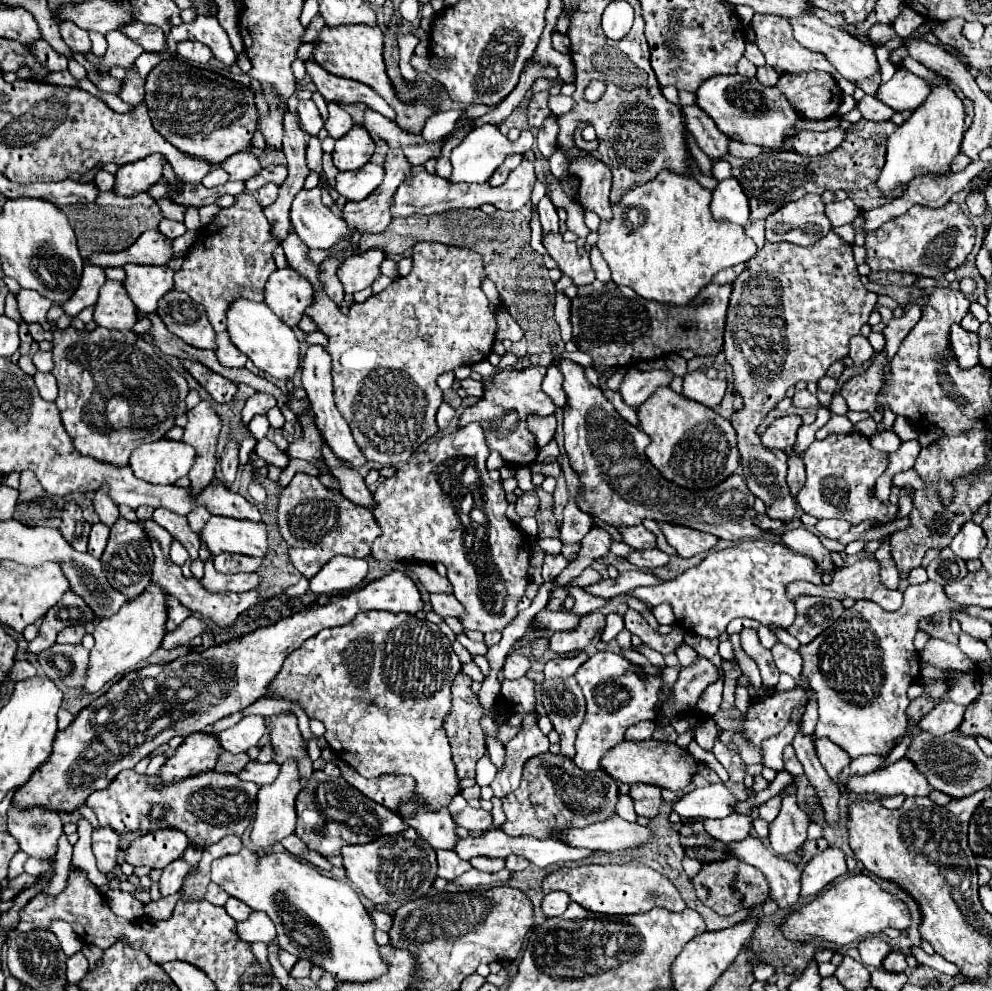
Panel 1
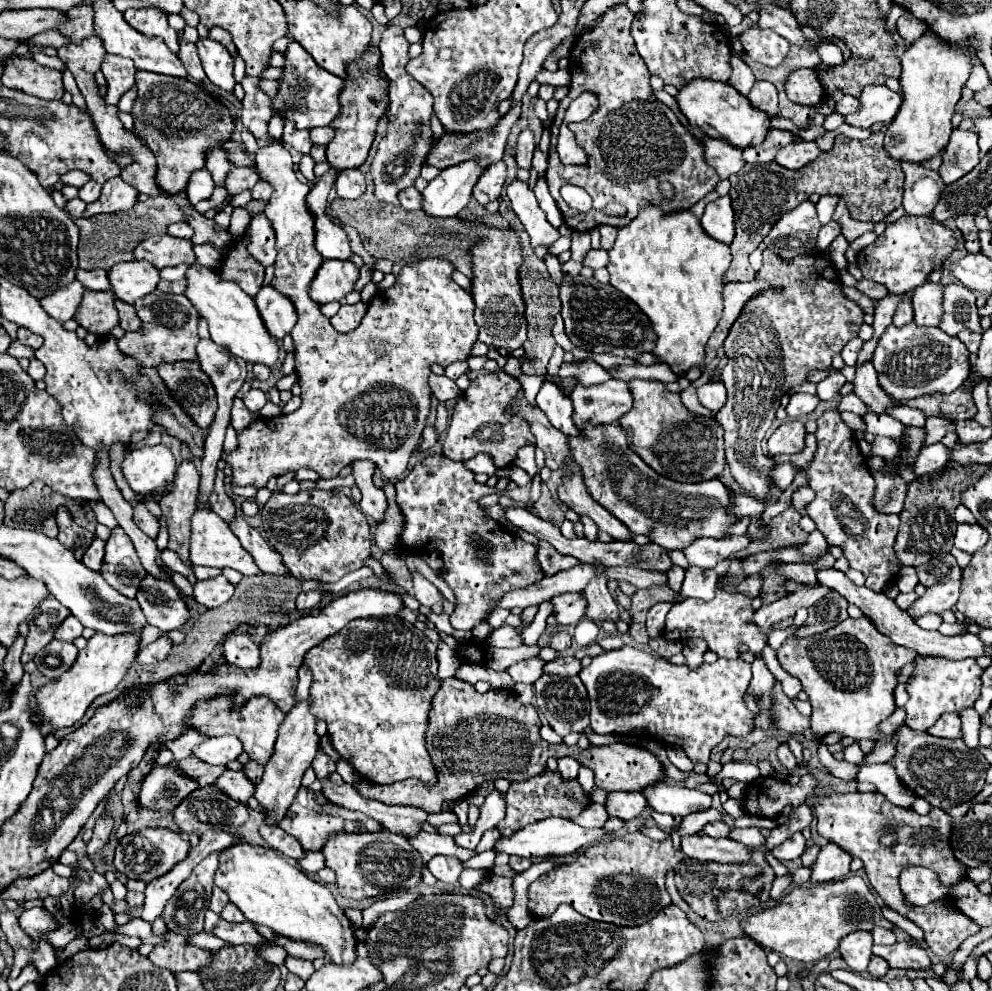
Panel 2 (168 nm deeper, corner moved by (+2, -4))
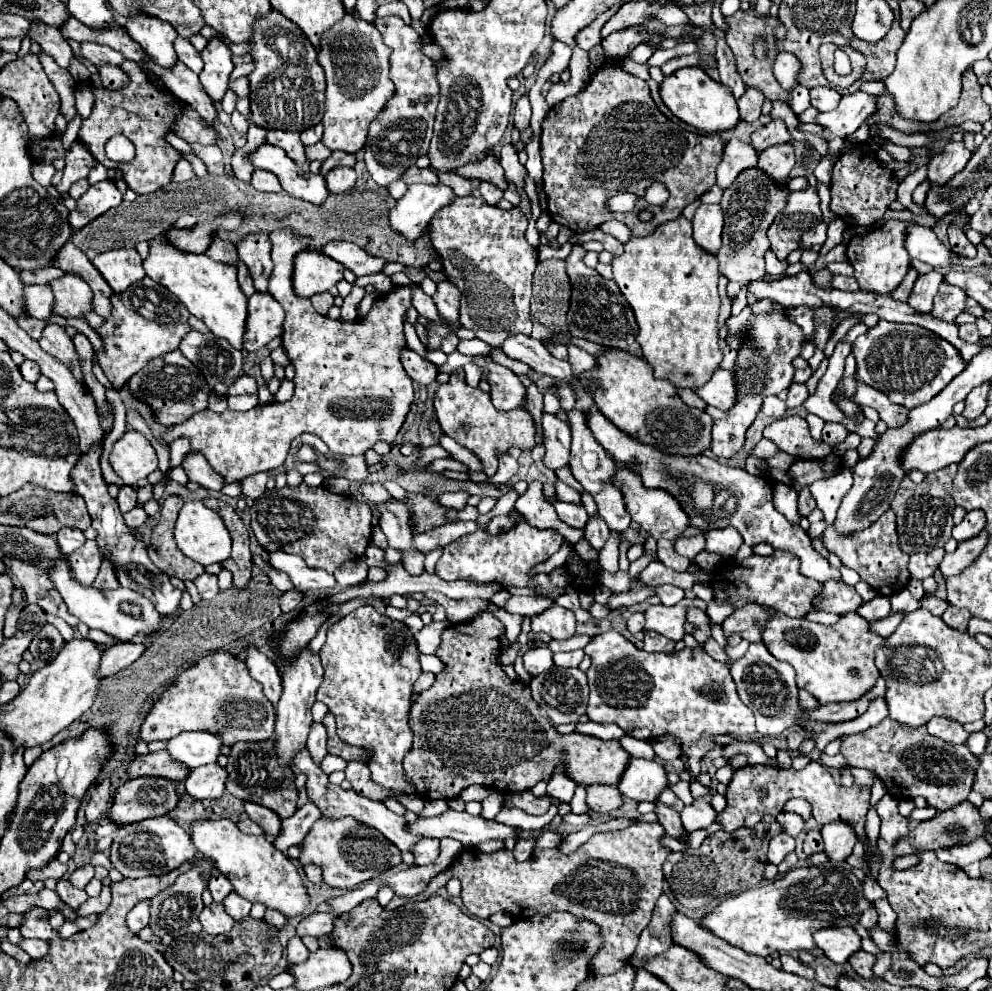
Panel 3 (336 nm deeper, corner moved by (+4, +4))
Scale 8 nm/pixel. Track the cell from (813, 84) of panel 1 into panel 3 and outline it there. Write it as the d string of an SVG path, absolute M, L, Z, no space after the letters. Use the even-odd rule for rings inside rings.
M779 52L777 58L775 58L775 78L777 82L785 88L785 90L793 90L797 88L797 76L801 72L801 62L799 58L795 58L795 54L789 54L789 52Z

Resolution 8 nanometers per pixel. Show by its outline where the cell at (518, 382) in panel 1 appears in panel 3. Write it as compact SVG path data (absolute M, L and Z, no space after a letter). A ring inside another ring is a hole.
M463 370L451 372L449 382L439 386L433 404L441 430L451 436L457 444L471 450L483 462L483 472L487 476L493 476L497 472L497 454L509 452L511 446L517 446L521 450L533 450L535 446L535 424L531 416L525 410L495 410L495 406L491 404L491 394L483 392L479 386L469 386Z

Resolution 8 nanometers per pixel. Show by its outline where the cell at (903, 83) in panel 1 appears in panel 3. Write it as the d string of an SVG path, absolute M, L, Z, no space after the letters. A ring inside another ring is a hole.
M857 90L853 94L843 96L837 110L821 112L817 116L817 124L827 128L825 140L831 140L835 136L845 138L847 134L855 132L867 118L871 118L875 110L877 110L877 96Z

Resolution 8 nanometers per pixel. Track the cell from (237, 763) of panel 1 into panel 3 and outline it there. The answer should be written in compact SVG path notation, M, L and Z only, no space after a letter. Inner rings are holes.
M167 750L151 752L147 756L135 756L135 760L129 766L129 778L139 778L139 776L163 776L171 780L181 780L185 782L187 774L191 768L183 766L181 762L173 760Z

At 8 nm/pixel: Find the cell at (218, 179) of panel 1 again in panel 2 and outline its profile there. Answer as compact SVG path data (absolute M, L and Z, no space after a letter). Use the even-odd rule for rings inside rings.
M195 170L189 178L189 186L187 186L185 192L187 192L187 198L193 204L197 204L197 202L207 200L211 196L213 186L215 186L215 182L213 182L213 178L207 170Z

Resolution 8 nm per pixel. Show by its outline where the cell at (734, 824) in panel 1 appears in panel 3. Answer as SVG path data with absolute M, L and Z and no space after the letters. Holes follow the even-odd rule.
M695 800L691 806L685 806L681 812L681 822L687 832L709 828L717 820L717 812L705 800Z

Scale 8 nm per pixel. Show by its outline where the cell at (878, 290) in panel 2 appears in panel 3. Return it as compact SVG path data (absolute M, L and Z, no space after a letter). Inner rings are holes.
M833 276L833 288L839 288L839 290L847 290L847 292L859 292L861 286L859 282L853 278L853 276Z

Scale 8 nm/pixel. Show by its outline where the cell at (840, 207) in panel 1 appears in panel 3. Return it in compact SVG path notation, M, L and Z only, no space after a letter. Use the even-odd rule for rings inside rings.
M817 224L815 228L807 230L807 234L803 234L803 246L811 246L811 244L823 244L827 238L827 224Z

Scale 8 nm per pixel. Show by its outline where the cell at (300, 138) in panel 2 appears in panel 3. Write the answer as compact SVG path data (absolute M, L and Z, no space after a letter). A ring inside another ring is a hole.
M271 130L267 134L267 142L283 148L295 162L305 160L305 146L301 144L301 138L299 138L297 130L293 130L293 132L289 132L289 130Z

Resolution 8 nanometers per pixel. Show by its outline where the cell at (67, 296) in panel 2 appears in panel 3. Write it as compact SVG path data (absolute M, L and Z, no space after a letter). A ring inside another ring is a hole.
M33 284L25 286L25 298L27 298L27 314L39 320L47 320L53 316L53 288L49 284Z

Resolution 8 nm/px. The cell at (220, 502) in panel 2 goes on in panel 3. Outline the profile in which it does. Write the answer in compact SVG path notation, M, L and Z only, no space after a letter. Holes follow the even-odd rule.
M203 498L203 504L213 508L225 522L231 538L233 538L233 552L231 552L231 558L227 558L227 562L223 562L223 568L229 568L233 572L233 584L243 588L249 578L251 578L251 550L249 550L249 532L247 532L247 526L243 524L243 520L237 516L235 508L229 506L227 502L223 500L217 500L217 498Z

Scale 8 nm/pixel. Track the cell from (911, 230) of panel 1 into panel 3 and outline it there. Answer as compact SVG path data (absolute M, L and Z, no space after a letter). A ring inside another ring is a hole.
M889 220L883 222L879 228L863 234L863 236L853 236L851 242L847 244L847 258L851 266L855 268L855 278L859 280L861 288L867 292L877 292L877 294L891 294L907 276L911 264L909 264L909 254L905 250L905 238L907 238L907 228L913 226L915 222L907 220Z

